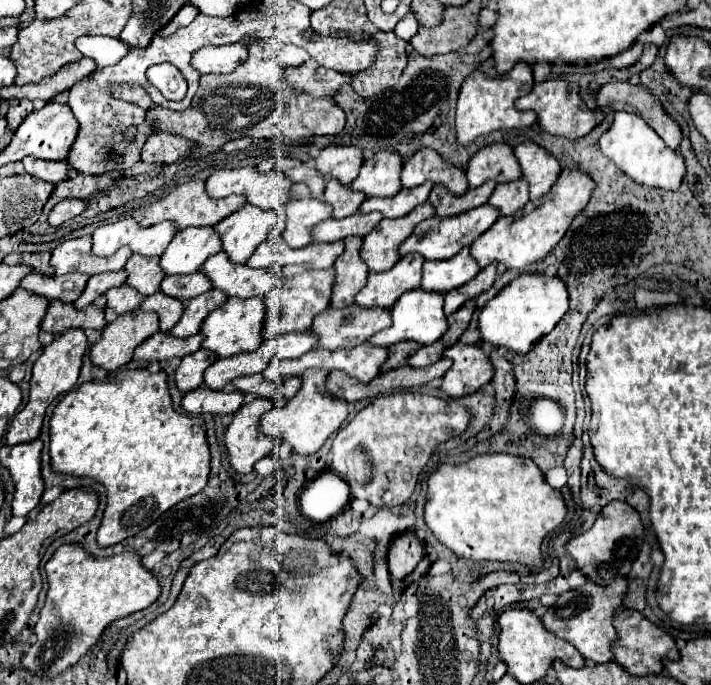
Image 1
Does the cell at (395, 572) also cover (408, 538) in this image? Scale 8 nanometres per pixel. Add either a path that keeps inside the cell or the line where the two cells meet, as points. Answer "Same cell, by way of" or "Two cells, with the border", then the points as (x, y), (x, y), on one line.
Same cell, by way of (396, 565)

